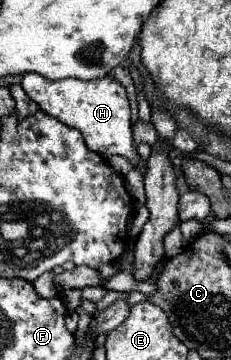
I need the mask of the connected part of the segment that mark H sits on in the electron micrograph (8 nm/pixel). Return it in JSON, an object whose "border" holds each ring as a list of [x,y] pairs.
{"border":[[[25,73],[21,79],[23,91],[33,99],[41,111],[59,119],[61,123],[79,129],[85,145],[101,157],[123,155],[129,161],[145,167],[145,161],[133,149],[131,137],[131,109],[125,87],[113,77],[101,77],[93,81],[49,81],[35,73]]]}

